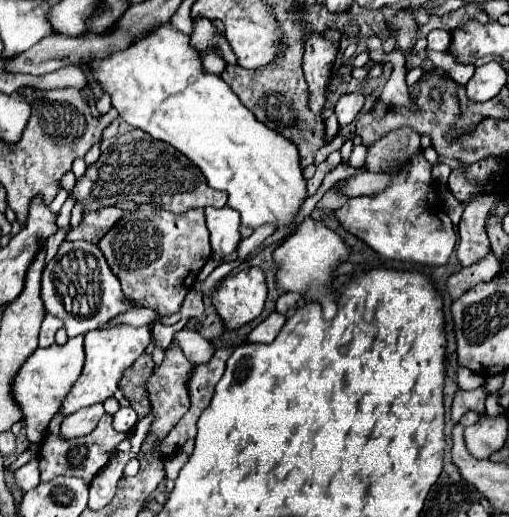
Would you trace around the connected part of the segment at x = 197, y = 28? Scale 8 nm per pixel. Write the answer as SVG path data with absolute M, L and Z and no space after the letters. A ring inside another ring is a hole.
M196 18L196 20L192 20L192 26L194 26L194 32L190 34L190 46L192 48L196 48L196 50L218 48L228 64L238 66L236 56L228 44L228 40L224 36L216 34L216 28L208 18Z

